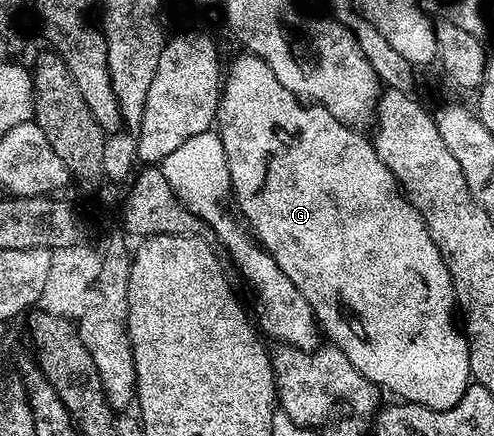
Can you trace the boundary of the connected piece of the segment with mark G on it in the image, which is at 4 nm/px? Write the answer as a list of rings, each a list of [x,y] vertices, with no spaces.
[[[241,54],[241,57],[239,57],[238,60],[230,66],[230,68],[228,65],[227,79],[224,81],[223,91],[220,93],[220,103],[215,120],[219,126],[221,123],[221,128],[219,127],[219,135],[223,142],[225,158],[229,161],[229,173],[231,174],[231,180],[233,182],[233,195],[240,215],[247,221],[248,227],[251,229],[254,237],[256,237],[259,241],[261,247],[271,254],[271,258],[275,258],[275,262],[279,266],[279,270],[283,270],[283,274],[287,274],[287,278],[291,278],[291,282],[295,282],[295,286],[299,290],[299,294],[303,294],[303,298],[307,298],[307,302],[313,311],[313,316],[317,319],[320,331],[324,333],[324,335],[325,332],[329,335],[328,343],[332,345],[332,347],[340,350],[340,352],[343,353],[343,355],[351,362],[351,366],[355,366],[355,370],[359,370],[359,374],[366,376],[371,383],[380,386],[384,389],[384,391],[386,388],[387,391],[394,392],[394,394],[397,395],[394,397],[400,398],[402,401],[411,404],[425,404],[428,408],[436,408],[438,410],[446,407],[447,400],[445,400],[445,396],[449,396],[453,392],[452,386],[445,384],[445,379],[449,376],[449,351],[452,350],[453,344],[457,344],[459,342],[461,344],[463,340],[463,336],[459,331],[458,325],[457,328],[453,325],[453,312],[455,313],[453,282],[449,276],[448,269],[441,258],[439,249],[436,248],[435,242],[432,241],[432,236],[428,232],[428,227],[426,226],[424,219],[420,213],[418,213],[416,209],[409,204],[409,200],[405,196],[404,191],[402,191],[399,187],[399,181],[393,177],[393,172],[379,158],[377,149],[371,143],[370,137],[368,140],[367,137],[360,136],[360,134],[357,133],[358,129],[356,127],[339,122],[329,111],[321,107],[320,104],[306,102],[304,99],[288,92],[288,90],[279,82],[279,78],[275,78],[275,74],[270,70],[267,64],[252,54]]]

